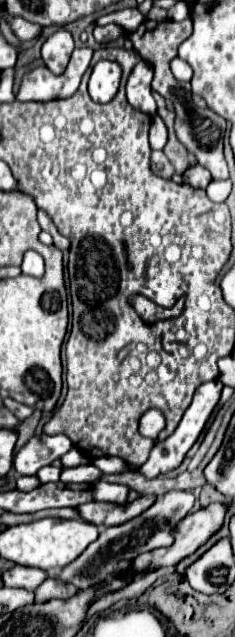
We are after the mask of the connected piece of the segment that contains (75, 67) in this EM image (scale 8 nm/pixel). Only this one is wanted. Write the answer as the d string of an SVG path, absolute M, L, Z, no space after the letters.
M80 47L74 49L70 63L64 73L54 75L48 67L36 67L22 77L16 99L21 102L46 102L50 99L62 99L74 95L80 85L84 71L90 65L92 49Z

